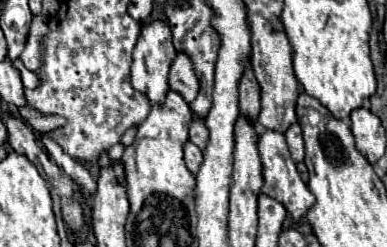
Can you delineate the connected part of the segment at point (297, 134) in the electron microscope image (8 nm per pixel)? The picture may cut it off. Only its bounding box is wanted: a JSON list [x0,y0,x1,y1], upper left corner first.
[286,122,304,162]

